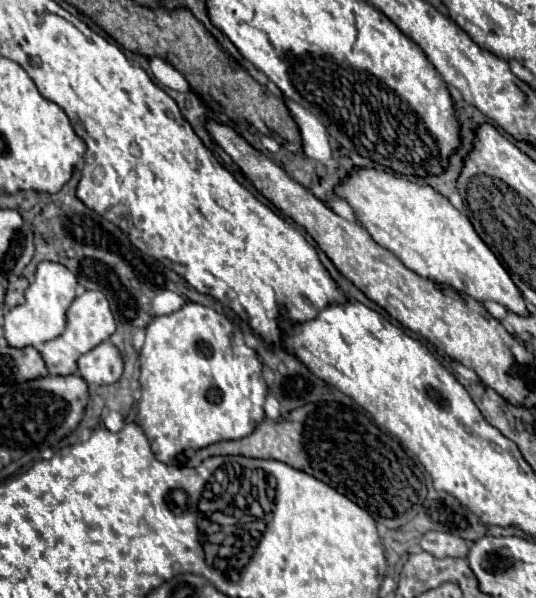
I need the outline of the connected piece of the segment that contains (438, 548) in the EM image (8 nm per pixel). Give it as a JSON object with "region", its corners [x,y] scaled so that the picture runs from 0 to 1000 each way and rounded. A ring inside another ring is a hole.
{"region":[[[797,890],[789,893],[782,910],[793,923],[800,923],[812,933],[830,933],[830,930],[868,933],[875,923],[875,913],[864,900],[834,893],[834,890]]]}

